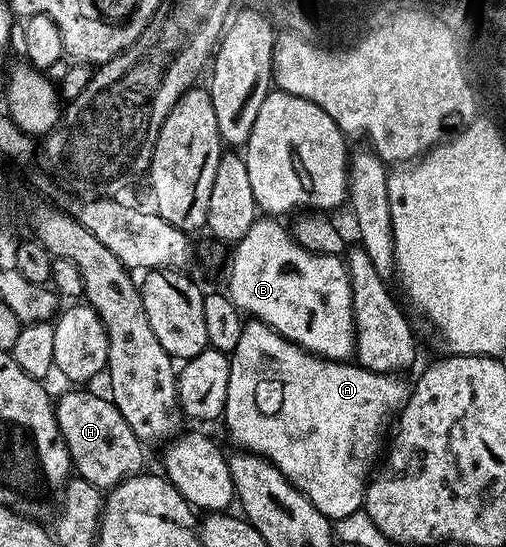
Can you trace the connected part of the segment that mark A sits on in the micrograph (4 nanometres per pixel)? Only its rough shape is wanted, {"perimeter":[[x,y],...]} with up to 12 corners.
{"perimeter":[[254,318],[223,423],[333,522],[410,383]]}

